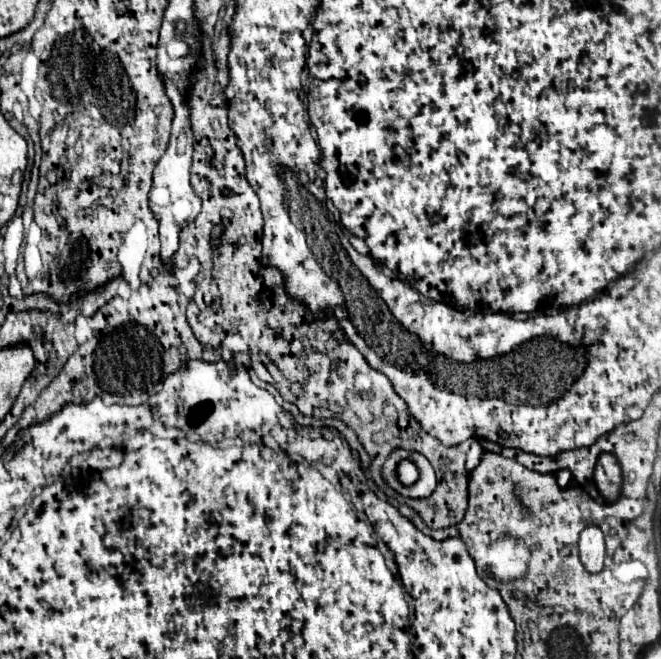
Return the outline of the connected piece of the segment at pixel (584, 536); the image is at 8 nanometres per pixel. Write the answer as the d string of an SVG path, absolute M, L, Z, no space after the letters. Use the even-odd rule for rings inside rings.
M590 524L580 532L578 548L580 548L580 562L588 572L600 572L604 568L604 558L606 558L604 534L598 526Z

